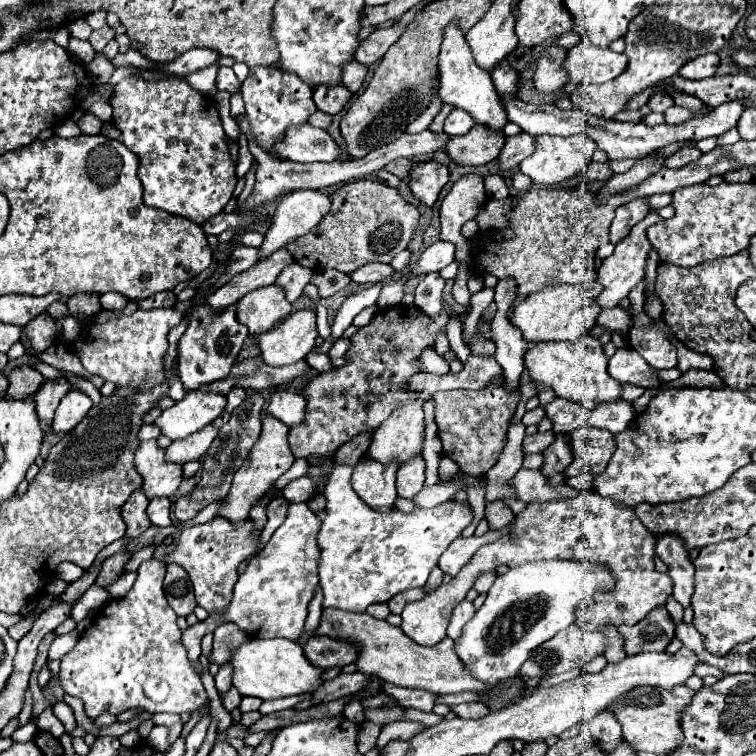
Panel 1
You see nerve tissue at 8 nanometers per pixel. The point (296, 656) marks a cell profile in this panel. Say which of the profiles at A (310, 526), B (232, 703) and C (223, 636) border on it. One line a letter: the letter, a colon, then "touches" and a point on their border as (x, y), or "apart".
A: touches (274, 637)
B: touches (236, 690)
C: touches (236, 648)

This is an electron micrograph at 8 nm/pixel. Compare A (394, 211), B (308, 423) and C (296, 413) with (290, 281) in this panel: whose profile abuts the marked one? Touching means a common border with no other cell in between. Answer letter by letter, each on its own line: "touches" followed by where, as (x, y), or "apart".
A: touches (303, 266)
B: apart
C: apart

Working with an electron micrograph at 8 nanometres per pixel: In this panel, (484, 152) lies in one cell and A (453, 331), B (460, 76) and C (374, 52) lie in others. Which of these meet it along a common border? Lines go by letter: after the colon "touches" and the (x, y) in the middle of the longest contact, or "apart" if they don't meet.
A: apart
B: touches (488, 127)
C: apart

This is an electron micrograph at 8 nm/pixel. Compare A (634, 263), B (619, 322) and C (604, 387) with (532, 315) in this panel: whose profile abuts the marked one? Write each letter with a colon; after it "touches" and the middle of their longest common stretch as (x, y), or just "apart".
A: touches (598, 295)
B: touches (597, 316)
C: touches (558, 341)

